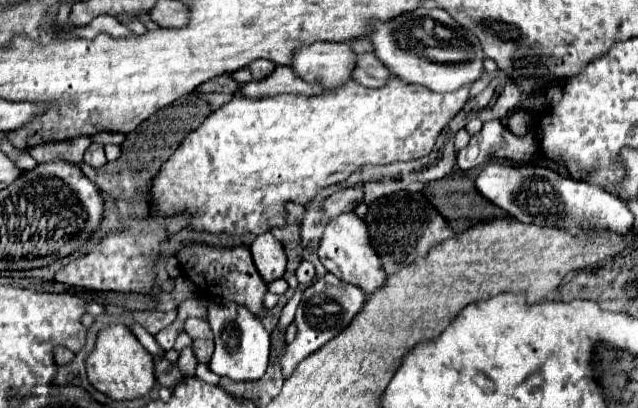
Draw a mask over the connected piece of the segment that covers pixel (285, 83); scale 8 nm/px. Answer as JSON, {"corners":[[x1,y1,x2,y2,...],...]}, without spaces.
{"corners":[[277,66,273,70,271,76,267,76,261,82,249,82,241,88,243,96,275,96,275,94,307,94,307,96,315,96,325,92,327,88,321,84,309,84,303,82,289,66]]}

